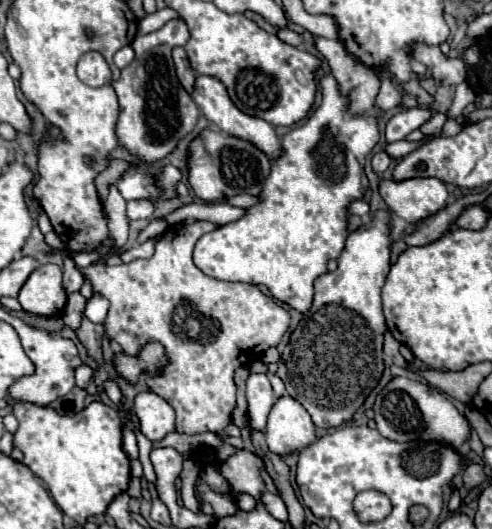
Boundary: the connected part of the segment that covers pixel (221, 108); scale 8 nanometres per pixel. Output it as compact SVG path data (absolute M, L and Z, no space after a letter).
M198 76L196 78L196 86L194 86L194 94L192 94L194 102L200 106L202 114L214 122L224 134L230 134L230 136L238 136L242 140L250 140L252 144L258 144L258 148L262 148L262 152L266 152L268 156L278 156L282 152L282 146L276 138L276 132L274 132L274 126L268 124L266 120L262 118L254 118L254 116L248 116L244 112L240 112L234 102L230 100L228 92L226 92L226 86L218 80L218 78L212 78L212 76Z

